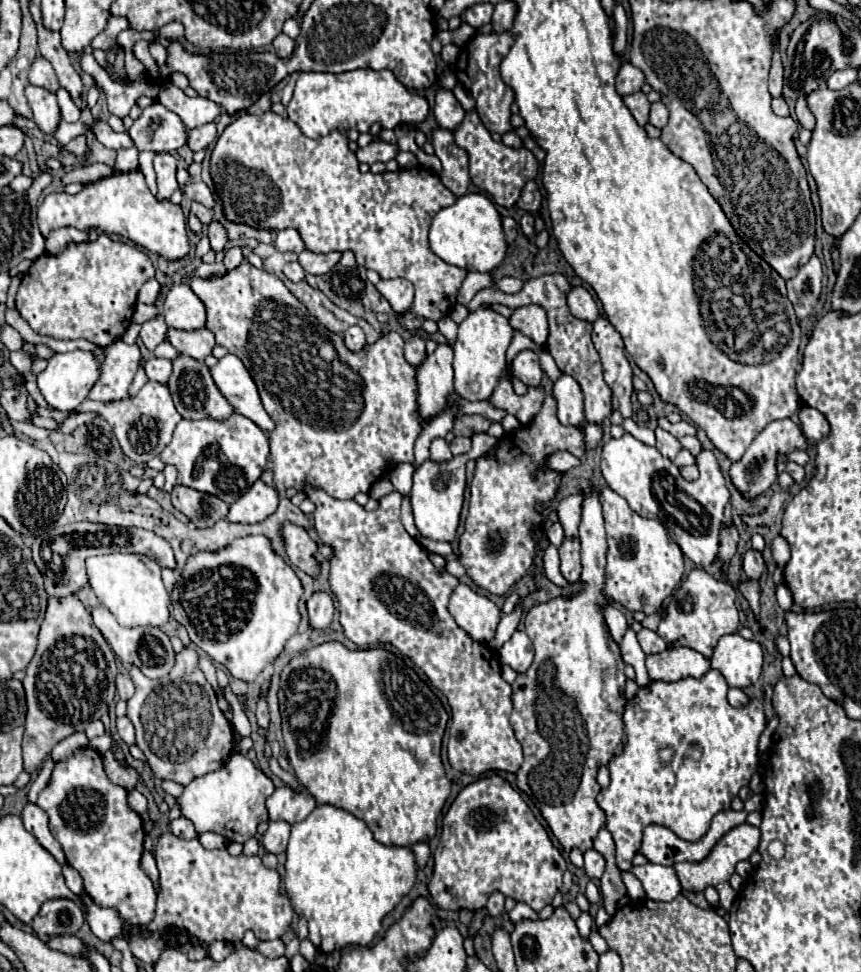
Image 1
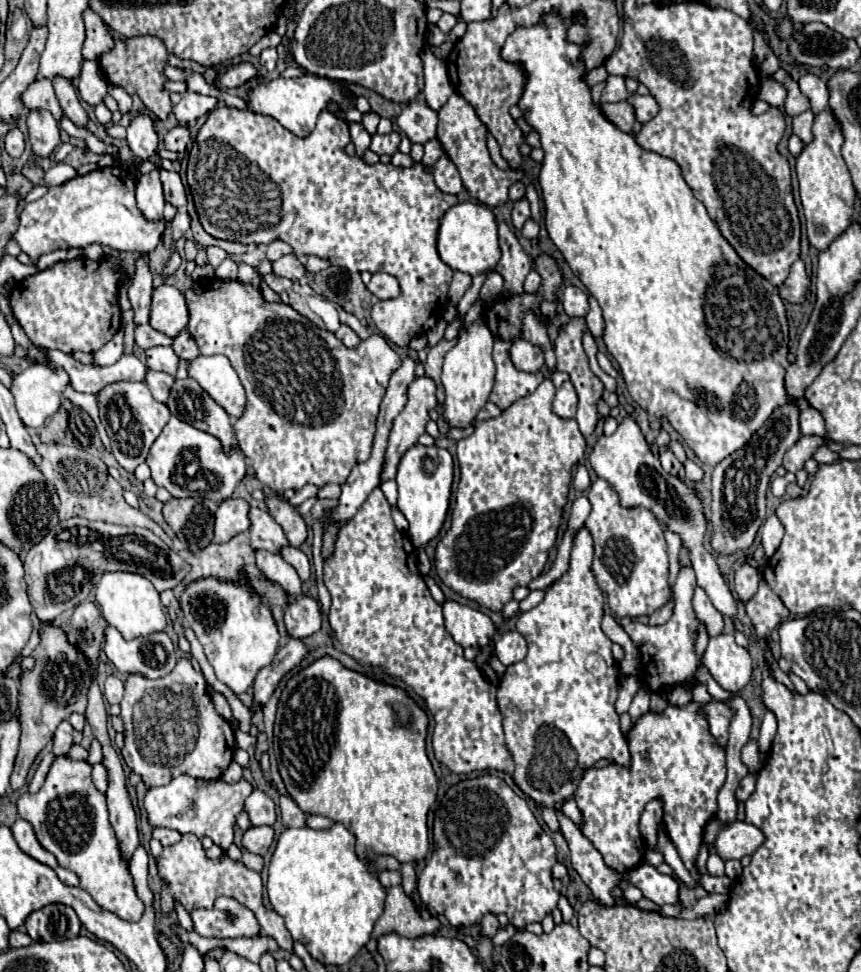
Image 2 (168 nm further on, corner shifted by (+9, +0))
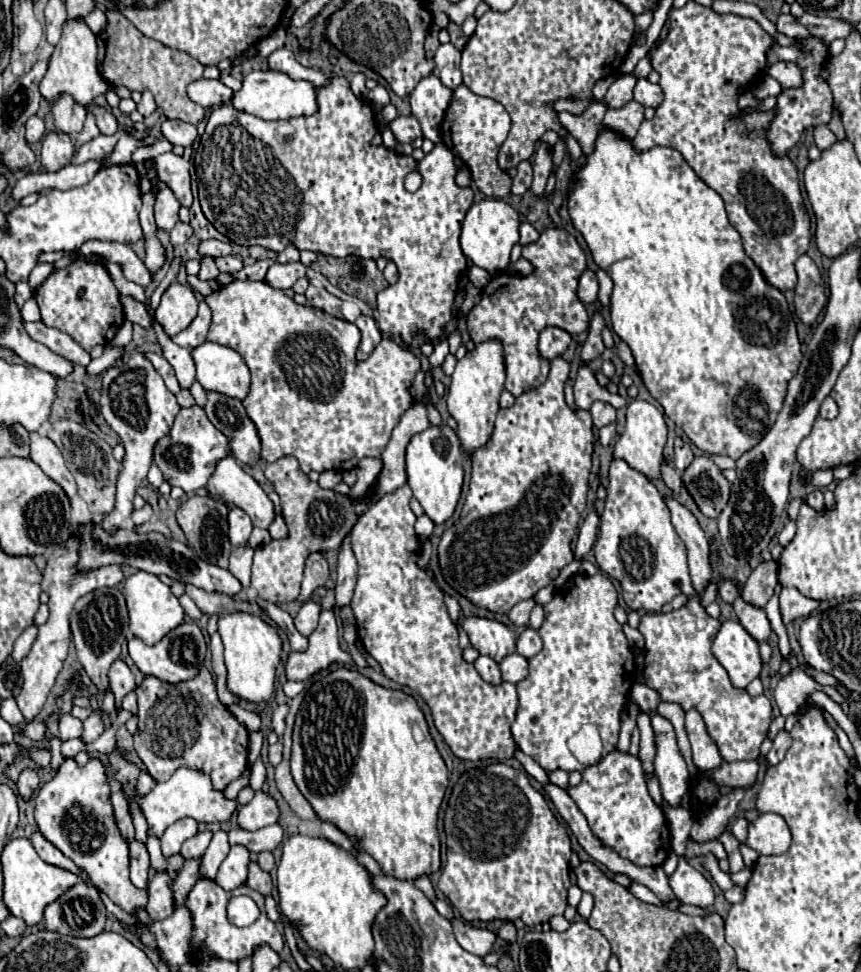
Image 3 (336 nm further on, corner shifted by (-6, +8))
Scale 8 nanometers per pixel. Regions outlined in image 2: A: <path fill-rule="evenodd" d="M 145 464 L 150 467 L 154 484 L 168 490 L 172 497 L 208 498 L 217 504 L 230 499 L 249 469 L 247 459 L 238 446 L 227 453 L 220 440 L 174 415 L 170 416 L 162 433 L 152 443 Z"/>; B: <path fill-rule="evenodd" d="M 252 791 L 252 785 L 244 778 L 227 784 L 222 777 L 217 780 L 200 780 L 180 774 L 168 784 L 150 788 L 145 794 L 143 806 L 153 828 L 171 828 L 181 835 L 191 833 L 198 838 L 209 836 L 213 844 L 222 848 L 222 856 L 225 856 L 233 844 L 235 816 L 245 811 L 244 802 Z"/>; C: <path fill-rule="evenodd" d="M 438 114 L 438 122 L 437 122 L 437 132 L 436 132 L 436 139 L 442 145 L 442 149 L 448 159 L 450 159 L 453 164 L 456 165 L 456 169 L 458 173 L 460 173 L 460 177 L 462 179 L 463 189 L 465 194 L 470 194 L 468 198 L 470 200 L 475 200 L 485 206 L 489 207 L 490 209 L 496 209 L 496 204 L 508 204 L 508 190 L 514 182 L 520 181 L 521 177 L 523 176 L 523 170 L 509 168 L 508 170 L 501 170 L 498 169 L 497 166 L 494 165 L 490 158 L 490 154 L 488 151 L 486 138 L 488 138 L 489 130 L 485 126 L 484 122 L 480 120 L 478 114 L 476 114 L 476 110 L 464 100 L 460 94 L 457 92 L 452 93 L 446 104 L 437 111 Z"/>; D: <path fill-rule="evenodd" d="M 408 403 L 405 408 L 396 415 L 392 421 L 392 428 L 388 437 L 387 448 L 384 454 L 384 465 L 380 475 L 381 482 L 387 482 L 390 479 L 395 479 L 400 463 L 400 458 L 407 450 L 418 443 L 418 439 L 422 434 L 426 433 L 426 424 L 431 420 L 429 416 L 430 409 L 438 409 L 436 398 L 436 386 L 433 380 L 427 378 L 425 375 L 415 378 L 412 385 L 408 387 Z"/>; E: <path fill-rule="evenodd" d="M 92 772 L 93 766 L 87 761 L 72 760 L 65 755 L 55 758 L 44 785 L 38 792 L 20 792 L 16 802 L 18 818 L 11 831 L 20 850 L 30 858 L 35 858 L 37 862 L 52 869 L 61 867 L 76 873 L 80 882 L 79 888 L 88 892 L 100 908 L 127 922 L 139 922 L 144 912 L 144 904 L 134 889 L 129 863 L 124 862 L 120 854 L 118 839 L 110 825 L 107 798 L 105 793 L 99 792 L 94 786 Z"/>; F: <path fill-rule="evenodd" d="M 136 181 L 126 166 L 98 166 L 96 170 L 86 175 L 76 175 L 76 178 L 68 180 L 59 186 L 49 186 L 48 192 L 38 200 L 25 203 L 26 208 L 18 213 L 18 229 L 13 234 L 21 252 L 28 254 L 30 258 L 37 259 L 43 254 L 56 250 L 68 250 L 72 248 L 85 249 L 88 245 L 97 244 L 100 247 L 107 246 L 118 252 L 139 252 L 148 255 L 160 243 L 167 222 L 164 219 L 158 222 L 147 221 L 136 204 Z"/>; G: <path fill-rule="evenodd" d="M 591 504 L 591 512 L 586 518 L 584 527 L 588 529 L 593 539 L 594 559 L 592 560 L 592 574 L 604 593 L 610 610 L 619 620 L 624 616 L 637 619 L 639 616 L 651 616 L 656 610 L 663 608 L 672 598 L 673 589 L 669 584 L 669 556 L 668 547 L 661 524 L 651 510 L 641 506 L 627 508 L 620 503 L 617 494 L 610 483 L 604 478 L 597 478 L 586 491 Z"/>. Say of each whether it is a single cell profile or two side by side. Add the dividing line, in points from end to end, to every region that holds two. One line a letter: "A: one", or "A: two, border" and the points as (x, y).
A: one
B: one
C: one
D: one
E: two, border (18, 817), (24, 819), (31, 826), (37, 841), (53, 855), (59, 866)
F: one
G: one

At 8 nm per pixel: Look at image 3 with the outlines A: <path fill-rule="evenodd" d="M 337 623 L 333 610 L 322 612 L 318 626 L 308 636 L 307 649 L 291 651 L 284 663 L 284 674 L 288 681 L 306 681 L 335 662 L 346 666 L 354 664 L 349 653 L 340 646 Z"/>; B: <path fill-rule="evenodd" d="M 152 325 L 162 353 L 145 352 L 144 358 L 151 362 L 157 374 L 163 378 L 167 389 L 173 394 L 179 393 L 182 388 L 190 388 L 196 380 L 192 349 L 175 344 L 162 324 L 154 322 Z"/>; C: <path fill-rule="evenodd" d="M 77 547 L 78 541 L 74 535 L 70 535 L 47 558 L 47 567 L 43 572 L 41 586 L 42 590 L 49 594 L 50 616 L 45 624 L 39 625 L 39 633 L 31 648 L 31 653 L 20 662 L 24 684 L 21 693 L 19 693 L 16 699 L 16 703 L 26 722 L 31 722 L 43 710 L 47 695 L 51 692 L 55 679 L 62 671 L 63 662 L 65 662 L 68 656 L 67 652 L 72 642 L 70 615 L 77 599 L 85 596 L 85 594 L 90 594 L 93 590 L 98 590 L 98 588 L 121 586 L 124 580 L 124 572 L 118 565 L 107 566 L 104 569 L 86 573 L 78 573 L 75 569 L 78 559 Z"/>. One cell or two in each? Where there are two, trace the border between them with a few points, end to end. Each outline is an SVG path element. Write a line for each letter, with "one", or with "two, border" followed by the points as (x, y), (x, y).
A: one
B: two, border (162, 353), (162, 357), (170, 365), (174, 376), (182, 387)
C: one

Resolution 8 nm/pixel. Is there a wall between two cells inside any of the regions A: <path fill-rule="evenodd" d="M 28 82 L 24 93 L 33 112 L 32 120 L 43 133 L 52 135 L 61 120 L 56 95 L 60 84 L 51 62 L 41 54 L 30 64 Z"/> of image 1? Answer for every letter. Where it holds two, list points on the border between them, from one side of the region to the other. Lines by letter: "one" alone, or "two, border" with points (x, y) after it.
A: two, border (29, 83), (40, 85), (55, 93)

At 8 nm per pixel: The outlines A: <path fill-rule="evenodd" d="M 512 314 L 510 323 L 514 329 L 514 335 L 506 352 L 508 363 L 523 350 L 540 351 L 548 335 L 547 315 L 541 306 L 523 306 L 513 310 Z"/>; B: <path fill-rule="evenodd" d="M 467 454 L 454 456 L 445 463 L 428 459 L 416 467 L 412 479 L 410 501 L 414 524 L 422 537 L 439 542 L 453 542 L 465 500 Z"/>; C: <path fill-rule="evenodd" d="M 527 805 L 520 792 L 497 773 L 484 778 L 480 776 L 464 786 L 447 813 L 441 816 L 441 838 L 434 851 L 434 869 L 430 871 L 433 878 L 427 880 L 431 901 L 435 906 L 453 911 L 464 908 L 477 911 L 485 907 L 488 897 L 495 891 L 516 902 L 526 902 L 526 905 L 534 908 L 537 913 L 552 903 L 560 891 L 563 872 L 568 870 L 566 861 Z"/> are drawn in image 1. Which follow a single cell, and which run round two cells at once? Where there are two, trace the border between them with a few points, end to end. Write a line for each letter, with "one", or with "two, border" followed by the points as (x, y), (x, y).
A: two, border (514, 331), (520, 331), (527, 335), (541, 347)
B: one
C: one

